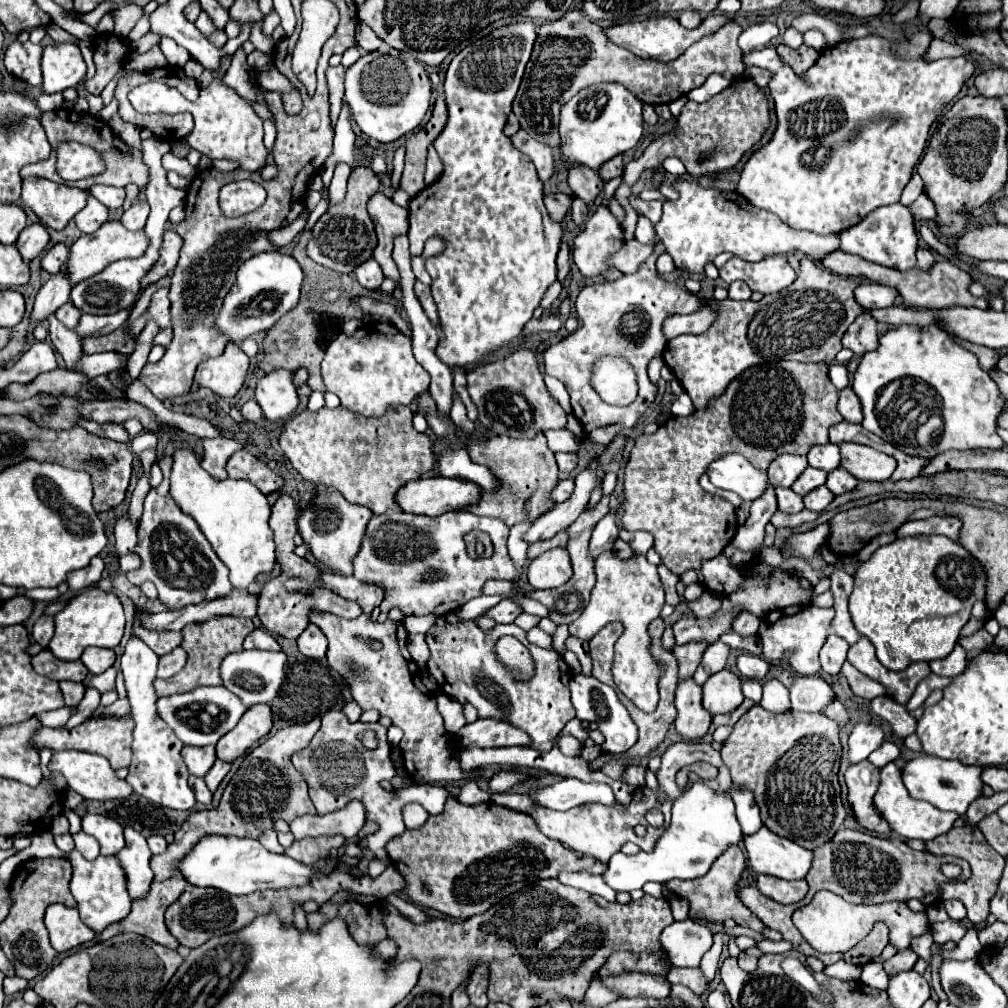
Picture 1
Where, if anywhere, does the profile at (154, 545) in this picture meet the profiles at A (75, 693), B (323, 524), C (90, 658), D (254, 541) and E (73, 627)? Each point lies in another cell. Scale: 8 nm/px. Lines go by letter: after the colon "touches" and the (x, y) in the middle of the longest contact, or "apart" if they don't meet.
A: apart
B: apart
C: apart
D: touches (197, 525)
E: apart

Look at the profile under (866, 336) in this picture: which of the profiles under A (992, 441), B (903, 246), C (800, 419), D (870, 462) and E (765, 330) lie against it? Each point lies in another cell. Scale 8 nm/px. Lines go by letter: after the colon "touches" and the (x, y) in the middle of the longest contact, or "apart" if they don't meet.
A: touches (872, 349)
B: apart
C: apart
D: apart
E: touches (847, 328)

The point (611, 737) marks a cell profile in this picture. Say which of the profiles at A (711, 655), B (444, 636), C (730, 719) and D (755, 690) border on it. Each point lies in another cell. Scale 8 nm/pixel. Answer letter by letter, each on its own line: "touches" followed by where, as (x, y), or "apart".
A: apart
B: touches (574, 708)
C: apart
D: apart

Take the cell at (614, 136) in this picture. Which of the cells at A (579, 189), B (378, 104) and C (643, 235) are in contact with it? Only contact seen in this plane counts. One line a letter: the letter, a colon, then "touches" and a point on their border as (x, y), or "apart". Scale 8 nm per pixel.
A: touches (583, 165)
B: apart
C: apart

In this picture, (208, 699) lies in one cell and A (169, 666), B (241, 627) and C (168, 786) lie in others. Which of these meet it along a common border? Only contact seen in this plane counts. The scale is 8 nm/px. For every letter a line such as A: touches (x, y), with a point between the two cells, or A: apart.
A: apart
B: touches (190, 689)
C: touches (167, 723)

